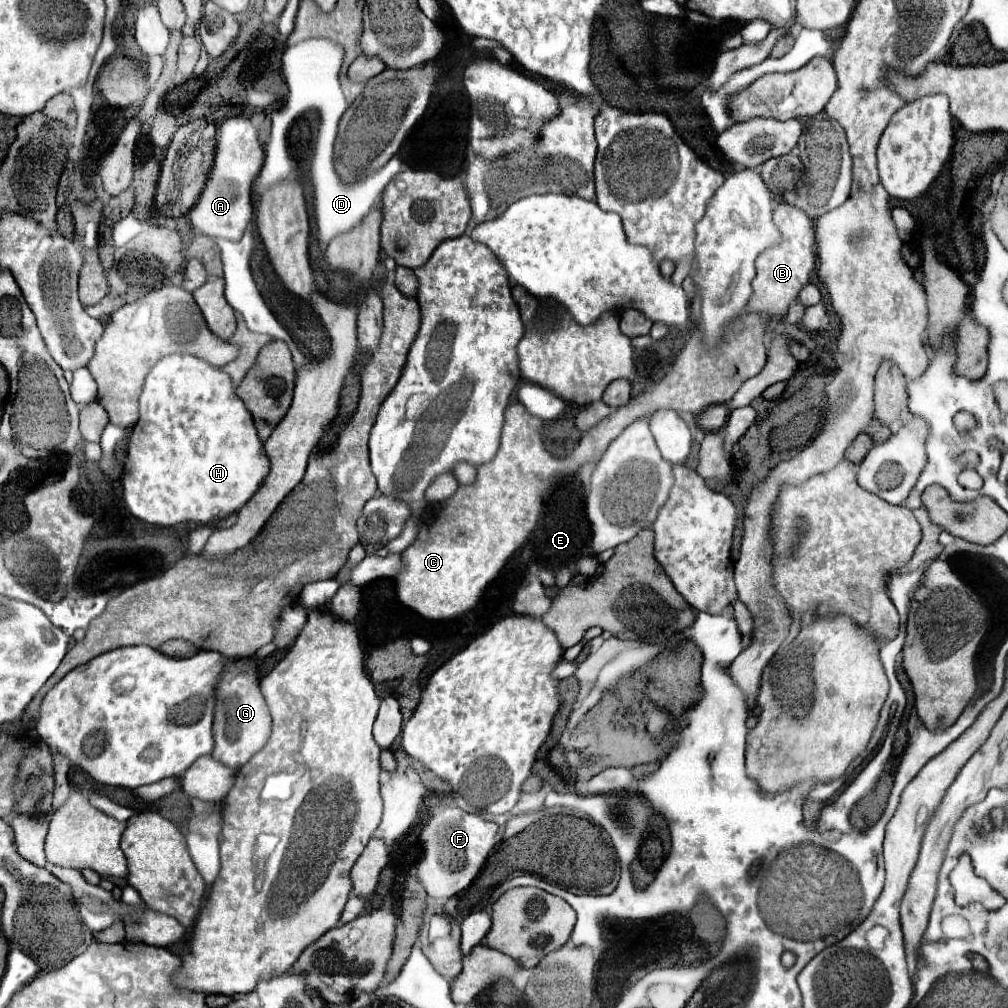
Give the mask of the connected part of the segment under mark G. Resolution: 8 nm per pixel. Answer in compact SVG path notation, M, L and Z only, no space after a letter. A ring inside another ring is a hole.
M228 660L228 666L230 670L226 670L218 682L218 702L216 702L216 718L214 718L216 744L214 744L212 756L224 766L240 768L266 744L272 730L272 718L258 686L260 672L258 670L242 672L236 660L234 660L234 666L232 666L232 660Z

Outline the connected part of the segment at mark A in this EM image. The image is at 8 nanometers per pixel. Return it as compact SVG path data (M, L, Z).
M244 116L224 120L216 130L216 154L212 170L208 172L208 182L194 208L188 212L192 228L212 238L242 238L252 220L252 182L258 176L262 162L264 150L258 142L258 130L252 126L252 122Z

